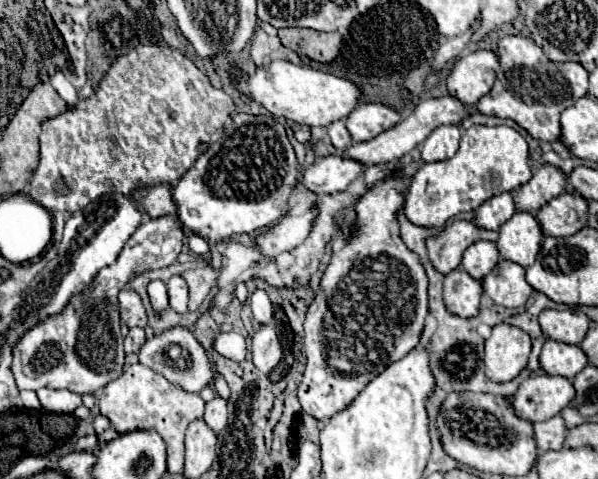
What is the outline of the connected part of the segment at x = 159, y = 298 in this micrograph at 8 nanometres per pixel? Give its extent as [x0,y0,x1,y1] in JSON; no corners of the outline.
[147,280,169,318]

